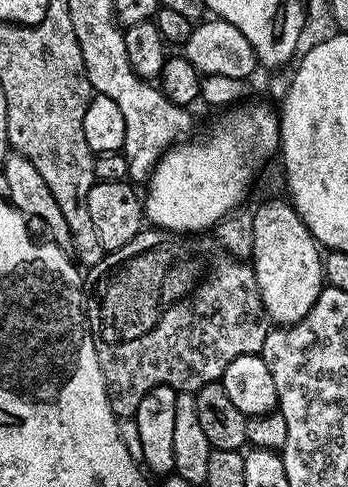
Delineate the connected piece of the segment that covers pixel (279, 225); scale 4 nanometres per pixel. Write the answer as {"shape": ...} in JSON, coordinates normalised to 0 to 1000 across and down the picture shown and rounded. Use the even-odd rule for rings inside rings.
{"shape":[[[828,411],[761,413],[727,429],[733,450],[733,507],[721,542],[733,556],[733,577],[744,581],[744,602],[756,614],[761,649],[796,671],[828,671],[859,663],[905,630],[905,614],[917,614],[937,583],[934,540],[925,505],[894,483],[894,474],[871,458],[871,450],[842,431]]]}

